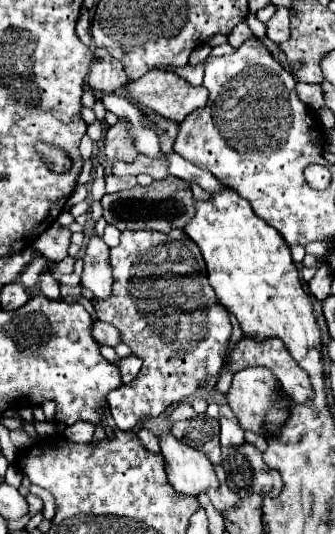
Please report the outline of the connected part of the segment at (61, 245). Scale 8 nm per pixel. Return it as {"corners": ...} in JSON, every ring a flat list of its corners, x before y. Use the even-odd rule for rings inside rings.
{"corners":[[54,223,40,237,36,237,32,241,32,249,42,253,48,261,62,261,68,255,70,235,72,235,72,231,68,227]]}

